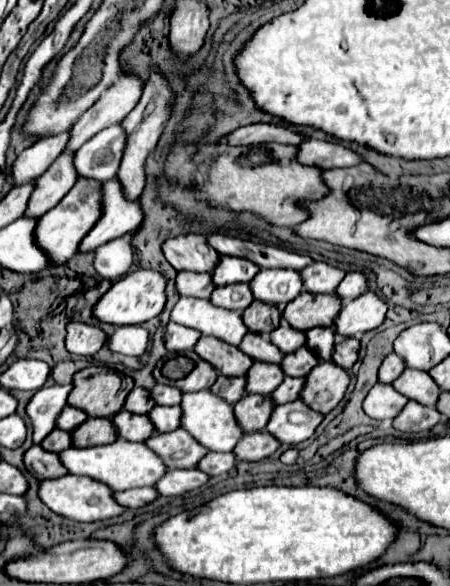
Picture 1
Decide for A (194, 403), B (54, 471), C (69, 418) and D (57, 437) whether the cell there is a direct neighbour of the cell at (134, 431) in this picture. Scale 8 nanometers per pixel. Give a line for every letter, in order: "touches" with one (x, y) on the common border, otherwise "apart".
A: apart
B: apart
C: apart
D: apart

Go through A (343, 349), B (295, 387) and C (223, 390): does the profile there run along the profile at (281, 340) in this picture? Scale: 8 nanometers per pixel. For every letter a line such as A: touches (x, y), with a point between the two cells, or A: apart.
A: apart
B: apart
C: apart

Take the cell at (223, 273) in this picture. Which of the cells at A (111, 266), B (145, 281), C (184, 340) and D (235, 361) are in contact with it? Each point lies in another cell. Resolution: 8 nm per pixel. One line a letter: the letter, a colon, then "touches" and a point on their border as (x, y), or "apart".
A: apart
B: apart
C: apart
D: apart

